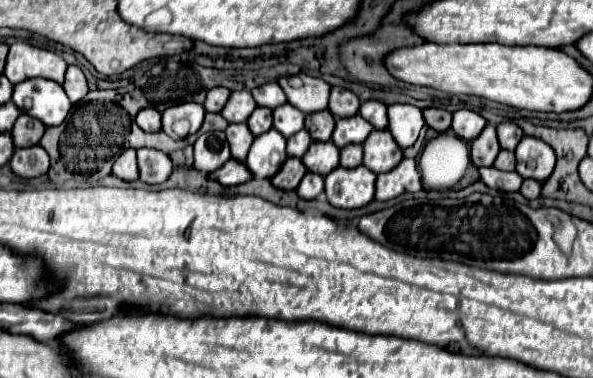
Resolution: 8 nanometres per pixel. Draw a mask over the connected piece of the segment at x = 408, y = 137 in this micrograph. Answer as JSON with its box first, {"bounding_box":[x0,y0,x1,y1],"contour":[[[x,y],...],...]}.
{"bounding_box":[388,105,424,149],"contour":[[[388,105],[388,131],[394,135],[396,143],[406,149],[414,145],[424,125],[422,111],[414,105]]]}

